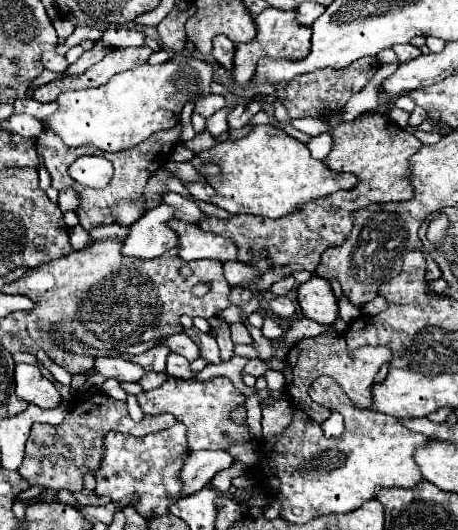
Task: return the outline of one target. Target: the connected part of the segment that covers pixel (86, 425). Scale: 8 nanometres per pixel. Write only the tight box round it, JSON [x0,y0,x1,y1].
[19,395,175,493]

